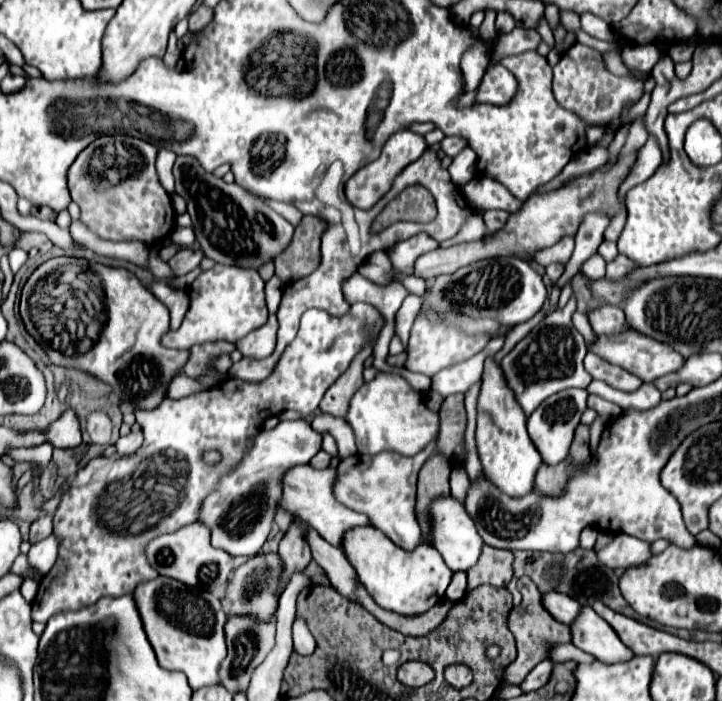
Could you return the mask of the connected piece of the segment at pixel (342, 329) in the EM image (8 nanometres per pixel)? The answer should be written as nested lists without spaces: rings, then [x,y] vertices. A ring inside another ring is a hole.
[[[354,303],[354,305],[350,307],[350,311],[348,311],[346,315],[342,315],[342,317],[330,317],[325,311],[309,309],[302,315],[302,323],[300,323],[300,331],[298,331],[296,339],[286,347],[286,351],[282,353],[282,359],[280,359],[278,365],[274,367],[272,375],[266,377],[264,381],[260,381],[260,383],[244,383],[242,379],[232,379],[232,377],[228,377],[226,381],[220,381],[218,385],[214,385],[210,391],[204,391],[204,393],[198,393],[198,395],[188,395],[188,397],[182,397],[182,399],[168,399],[168,397],[166,397],[166,399],[164,399],[156,409],[152,409],[152,411],[136,411],[136,421],[138,421],[138,425],[140,425],[142,431],[144,431],[144,443],[142,443],[142,447],[140,447],[134,455],[128,455],[128,457],[96,457],[96,459],[92,459],[84,469],[80,469],[80,471],[76,473],[76,477],[74,477],[70,489],[62,495],[62,501],[60,501],[60,505],[58,505],[58,511],[54,513],[54,533],[60,537],[58,559],[56,559],[52,571],[48,571],[46,579],[40,581],[38,595],[36,595],[34,601],[32,601],[32,619],[38,621],[38,623],[46,623],[46,621],[48,621],[52,615],[56,615],[56,613],[62,613],[62,611],[78,611],[78,609],[82,609],[82,607],[94,605],[98,599],[102,599],[102,597],[106,597],[106,595],[110,595],[110,597],[120,597],[120,595],[132,593],[138,583],[144,583],[144,581],[150,581],[150,579],[158,577],[158,573],[146,563],[146,555],[144,555],[146,543],[148,543],[150,539],[158,537],[158,535],[162,535],[162,533],[176,531],[178,527],[184,527],[184,525],[194,523],[194,521],[198,519],[198,509],[200,509],[204,497],[216,487],[218,479],[220,479],[222,475],[226,475],[226,473],[230,471],[230,467],[234,467],[234,465],[238,463],[238,459],[242,459],[242,455],[244,455],[244,451],[246,451],[246,447],[248,447],[250,435],[258,433],[258,429],[262,429],[262,423],[264,423],[268,417],[278,415],[278,413],[288,411],[288,409],[298,411],[304,419],[310,417],[310,415],[314,415],[314,411],[316,411],[318,405],[320,405],[320,399],[322,399],[324,391],[348,369],[348,365],[350,365],[350,361],[354,359],[354,355],[362,349],[366,335],[370,335],[370,331],[372,331],[372,335],[378,335],[380,329],[374,329],[374,327],[378,327],[380,323],[382,323],[382,315],[380,315],[380,313],[376,311],[376,308],[372,307],[370,303]],[[206,449],[218,449],[218,451],[222,453],[222,461],[220,461],[218,465],[214,465],[214,467],[206,465],[206,463],[202,461],[202,451],[206,451]]]

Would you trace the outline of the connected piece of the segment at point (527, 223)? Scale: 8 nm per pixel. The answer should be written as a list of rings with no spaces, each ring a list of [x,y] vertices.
[[[636,155],[618,159],[612,167],[602,167],[602,171],[594,171],[592,175],[586,175],[582,179],[574,179],[572,183],[564,185],[558,191],[542,193],[542,195],[530,195],[528,203],[518,213],[512,213],[506,227],[498,233],[494,233],[490,239],[480,239],[472,243],[458,243],[448,249],[434,249],[422,257],[416,259],[414,263],[414,275],[422,279],[434,279],[442,273],[454,273],[456,269],[470,265],[474,261],[486,259],[486,257],[522,257],[528,261],[528,257],[544,247],[556,245],[564,235],[574,235],[582,217],[590,211],[606,211],[610,217],[620,209],[618,201],[618,185],[624,181],[628,175]]]

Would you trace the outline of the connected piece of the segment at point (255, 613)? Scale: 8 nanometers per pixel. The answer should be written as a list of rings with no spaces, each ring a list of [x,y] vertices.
[[[260,553],[232,571],[224,599],[230,601],[230,615],[250,615],[258,621],[270,621],[276,613],[278,589],[282,577],[282,557],[278,553]]]

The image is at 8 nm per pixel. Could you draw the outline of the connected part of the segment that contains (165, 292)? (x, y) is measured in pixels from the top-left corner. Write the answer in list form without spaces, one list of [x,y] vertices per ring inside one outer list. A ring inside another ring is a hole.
[[[156,281],[152,287],[152,293],[168,307],[170,311],[170,329],[178,329],[188,307],[190,307],[190,297],[186,293],[186,289],[172,289],[166,283]]]

